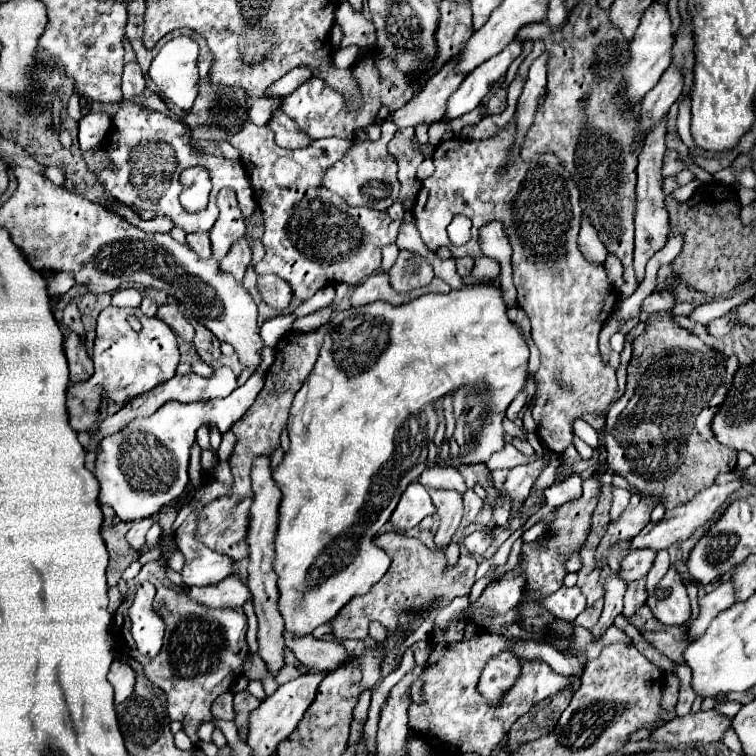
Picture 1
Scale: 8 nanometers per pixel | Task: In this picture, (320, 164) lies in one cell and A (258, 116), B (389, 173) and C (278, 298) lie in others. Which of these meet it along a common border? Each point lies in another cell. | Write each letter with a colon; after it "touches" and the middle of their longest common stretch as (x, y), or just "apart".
A: touches (257, 124)
B: touches (339, 194)
C: touches (279, 278)

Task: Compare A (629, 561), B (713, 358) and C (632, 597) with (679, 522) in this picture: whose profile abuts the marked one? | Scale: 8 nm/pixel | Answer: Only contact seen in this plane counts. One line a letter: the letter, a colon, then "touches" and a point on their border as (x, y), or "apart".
A: touches (643, 548)
B: touches (691, 497)
C: apart

